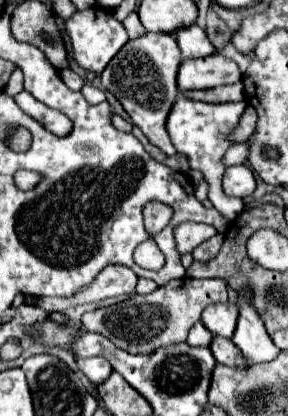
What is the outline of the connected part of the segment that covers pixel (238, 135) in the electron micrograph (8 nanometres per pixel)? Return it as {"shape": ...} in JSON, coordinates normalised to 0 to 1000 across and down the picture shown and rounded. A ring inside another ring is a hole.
{"shape":[[[868,252],[847,264],[826,303],[792,322],[792,337],[799,346],[833,346],[847,341],[875,317],[882,317],[882,303],[889,303],[896,276],[889,262]]]}

